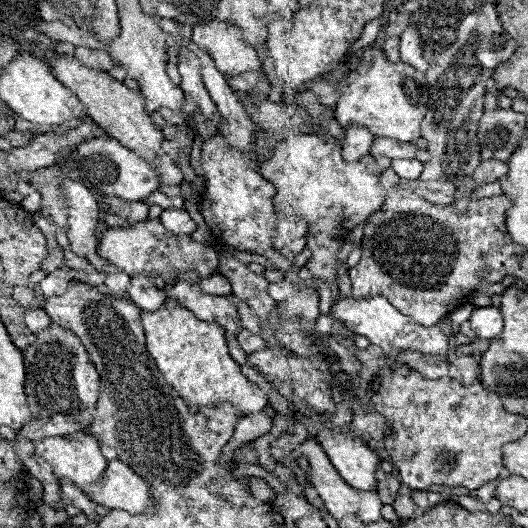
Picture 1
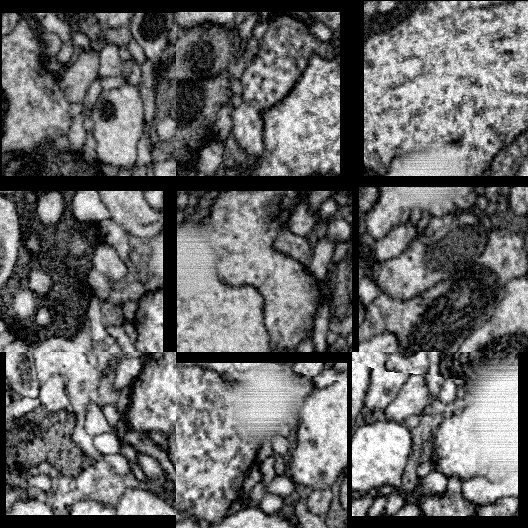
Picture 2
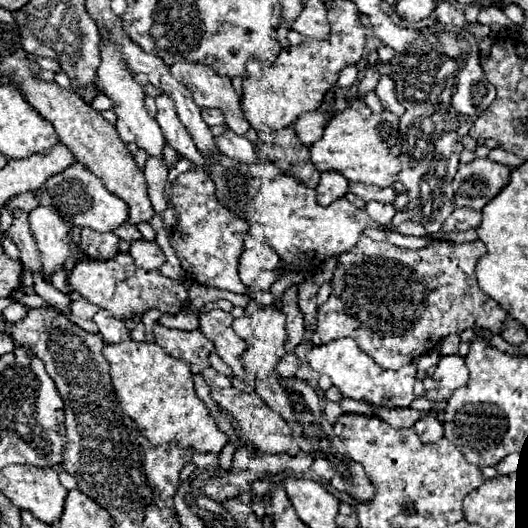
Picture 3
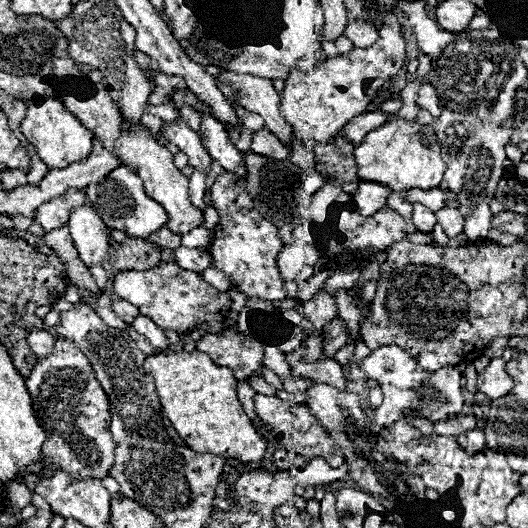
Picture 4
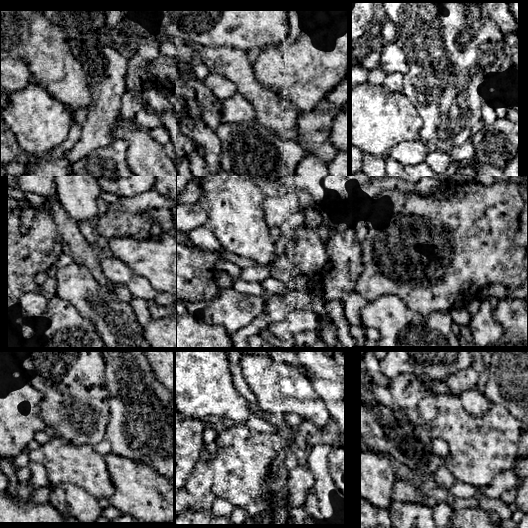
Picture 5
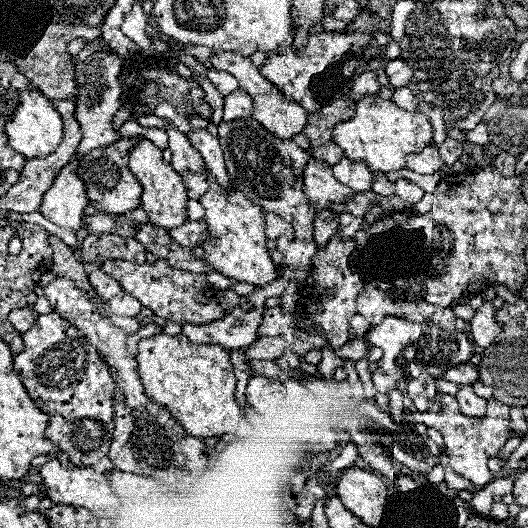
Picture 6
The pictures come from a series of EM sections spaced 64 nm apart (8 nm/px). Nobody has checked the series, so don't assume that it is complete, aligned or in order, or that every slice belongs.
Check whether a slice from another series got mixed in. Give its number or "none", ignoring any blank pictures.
2

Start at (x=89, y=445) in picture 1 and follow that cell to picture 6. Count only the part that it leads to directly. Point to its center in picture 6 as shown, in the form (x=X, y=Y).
(x=75, y=486)

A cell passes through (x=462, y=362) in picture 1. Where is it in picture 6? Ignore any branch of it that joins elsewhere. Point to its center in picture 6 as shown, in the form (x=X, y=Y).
(x=471, y=405)

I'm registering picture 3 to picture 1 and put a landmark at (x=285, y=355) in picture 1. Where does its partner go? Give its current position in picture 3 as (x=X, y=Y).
(x=249, y=392)

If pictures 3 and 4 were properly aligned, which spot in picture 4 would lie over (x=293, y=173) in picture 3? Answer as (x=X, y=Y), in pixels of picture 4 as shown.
(x=336, y=177)

